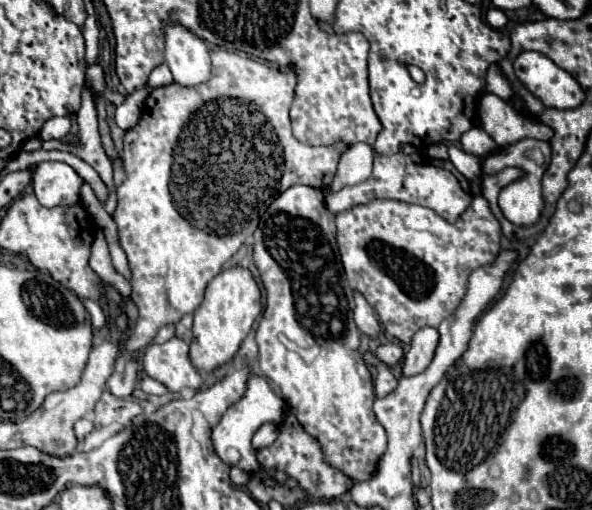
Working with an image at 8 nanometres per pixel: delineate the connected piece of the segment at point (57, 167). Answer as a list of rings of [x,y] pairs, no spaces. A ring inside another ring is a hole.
[[[43,161],[33,175],[35,197],[43,207],[67,207],[79,203],[83,183],[83,177],[61,161]]]

